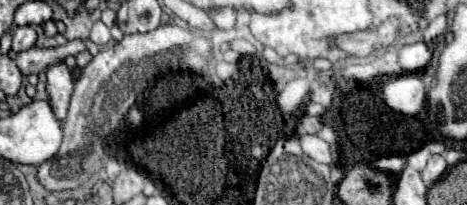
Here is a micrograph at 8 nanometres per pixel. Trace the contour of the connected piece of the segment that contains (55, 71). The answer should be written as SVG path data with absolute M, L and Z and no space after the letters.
M64 61L50 65L46 71L46 91L48 91L48 101L54 109L54 115L58 121L64 123L68 117L68 107L70 107L70 97L74 91L74 79L70 69L66 67Z

